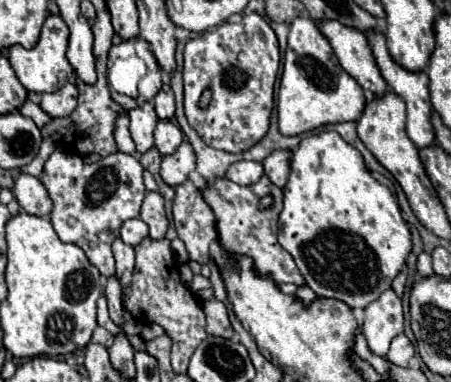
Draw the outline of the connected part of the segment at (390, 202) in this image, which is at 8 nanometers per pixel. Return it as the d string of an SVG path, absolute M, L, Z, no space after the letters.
M336 131L310 135L292 151L290 177L284 187L284 207L278 225L282 229L278 243L292 255L306 285L318 297L342 299L352 309L364 309L376 301L376 297L380 297L404 269L406 257L412 251L412 235L400 215L396 197L386 185L372 177L360 151L348 145Z

